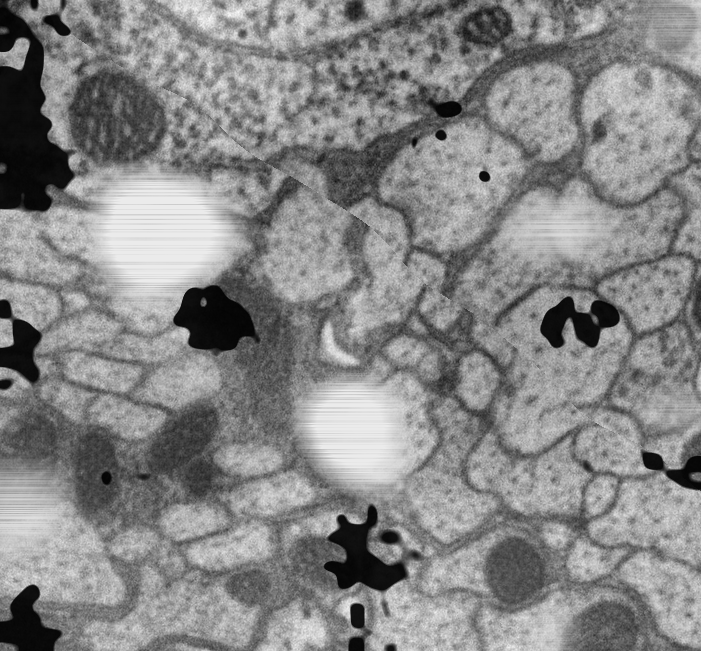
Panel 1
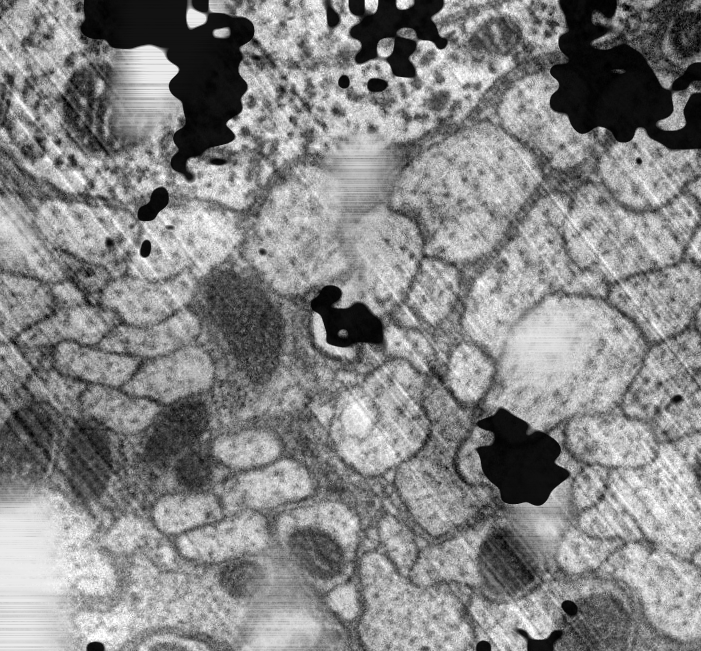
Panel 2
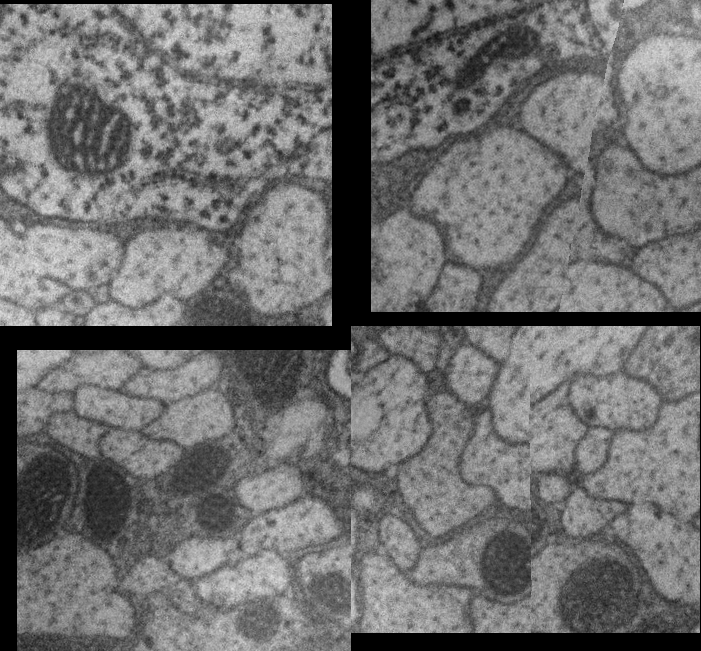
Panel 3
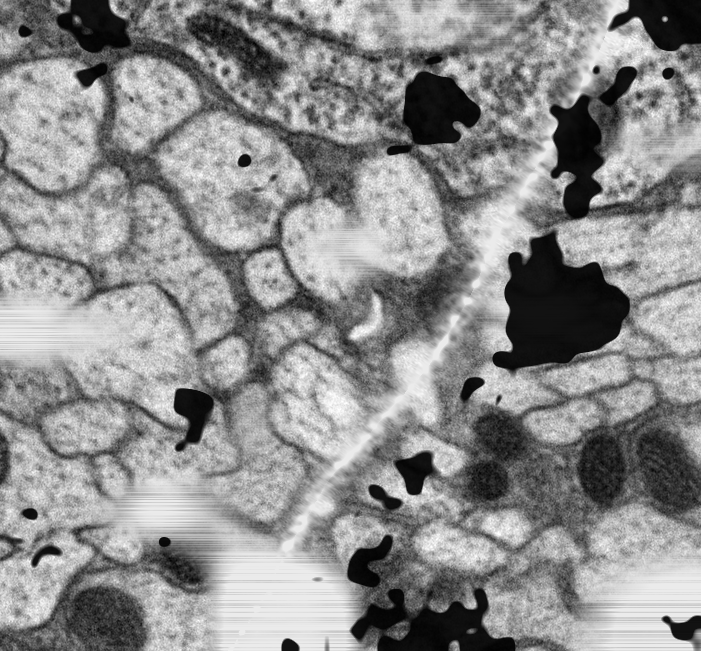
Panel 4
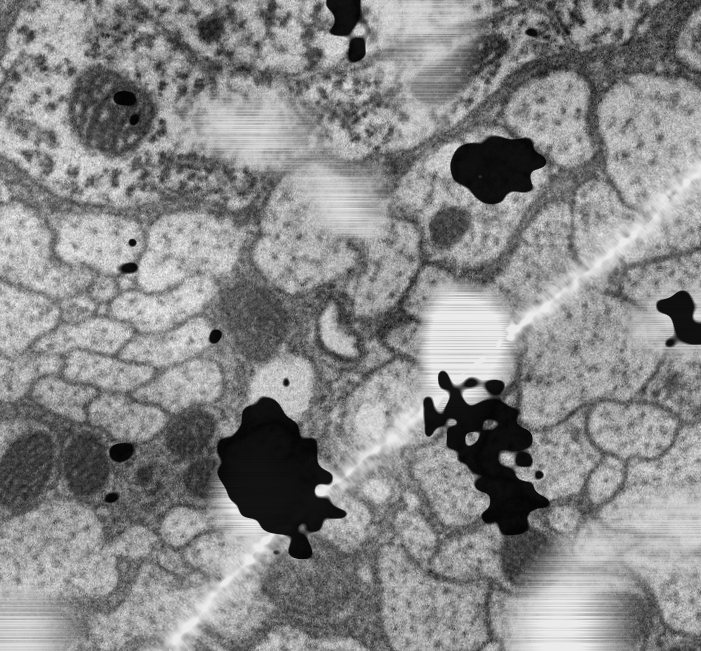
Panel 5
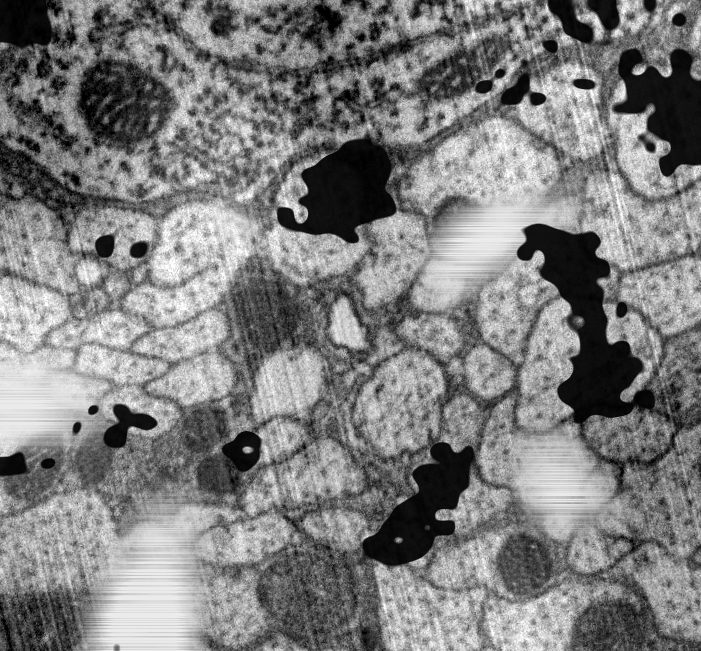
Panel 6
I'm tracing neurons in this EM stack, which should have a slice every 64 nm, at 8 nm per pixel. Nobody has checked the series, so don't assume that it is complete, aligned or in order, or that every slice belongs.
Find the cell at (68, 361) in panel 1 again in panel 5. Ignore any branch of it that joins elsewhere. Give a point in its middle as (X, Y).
(112, 375)

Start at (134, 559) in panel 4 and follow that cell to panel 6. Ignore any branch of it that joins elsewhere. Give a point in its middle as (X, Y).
(591, 552)

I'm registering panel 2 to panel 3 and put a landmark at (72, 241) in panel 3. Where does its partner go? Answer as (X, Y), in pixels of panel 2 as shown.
(93, 218)

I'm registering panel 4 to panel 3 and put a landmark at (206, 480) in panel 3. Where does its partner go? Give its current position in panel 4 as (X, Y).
(502, 447)

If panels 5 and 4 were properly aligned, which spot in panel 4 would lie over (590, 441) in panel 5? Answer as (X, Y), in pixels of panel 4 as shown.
(123, 438)

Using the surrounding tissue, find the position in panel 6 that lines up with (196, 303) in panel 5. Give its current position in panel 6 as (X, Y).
(203, 296)

